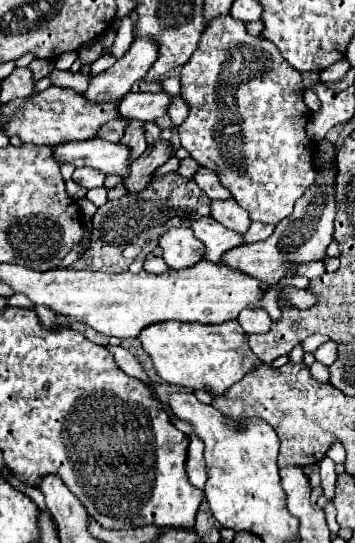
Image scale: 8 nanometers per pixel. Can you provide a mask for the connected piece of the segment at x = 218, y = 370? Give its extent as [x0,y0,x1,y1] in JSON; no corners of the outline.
[139,320,259,396]

